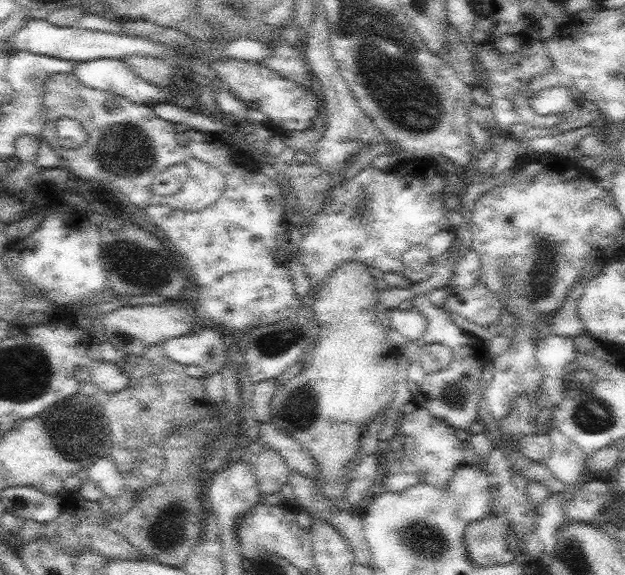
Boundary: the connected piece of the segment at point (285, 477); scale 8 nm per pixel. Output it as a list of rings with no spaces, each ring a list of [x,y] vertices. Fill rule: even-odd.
[[[263,446],[259,457],[252,462],[262,494],[278,493],[282,486],[289,483],[293,470],[284,457],[270,446]]]

